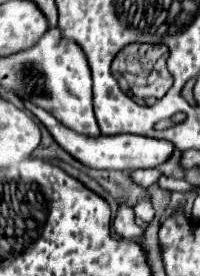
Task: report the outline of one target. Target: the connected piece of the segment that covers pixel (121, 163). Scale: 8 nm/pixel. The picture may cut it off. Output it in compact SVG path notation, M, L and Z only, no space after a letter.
M24 101L24 107L30 109L42 121L42 125L50 131L54 141L64 151L68 151L74 159L78 159L82 165L86 165L90 169L124 169L124 171L132 171L132 169L158 167L174 151L174 147L168 141L164 141L164 139L148 139L148 137L142 137L142 135L100 135L100 137L80 135L80 133L64 127L62 123L58 123L52 115L46 113L46 109L40 109L40 107L32 105L30 101Z

